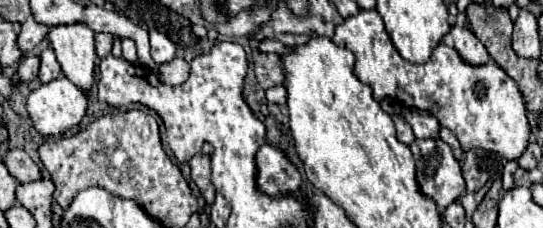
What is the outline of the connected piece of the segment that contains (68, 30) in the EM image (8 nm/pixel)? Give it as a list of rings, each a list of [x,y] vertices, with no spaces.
[[[84,23],[54,25],[50,27],[48,39],[64,75],[84,93],[88,93],[96,67],[94,31]]]

